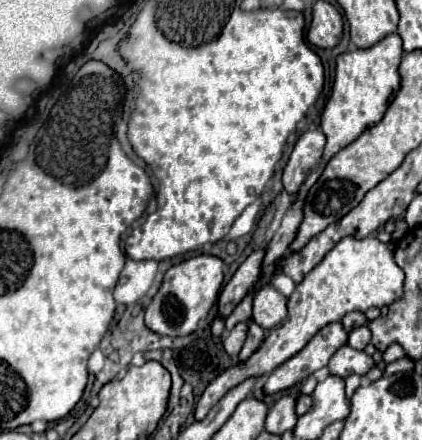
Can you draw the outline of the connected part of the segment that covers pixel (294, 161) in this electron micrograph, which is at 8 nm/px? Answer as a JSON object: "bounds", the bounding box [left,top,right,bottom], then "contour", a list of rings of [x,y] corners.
{"bounds":[282,129,326,195],"contour":[[[320,129],[306,131],[300,135],[300,139],[296,141],[296,145],[290,153],[290,159],[284,167],[284,173],[282,173],[284,189],[290,195],[300,189],[300,185],[304,183],[308,173],[320,163],[324,145],[326,145],[326,135]]]}

